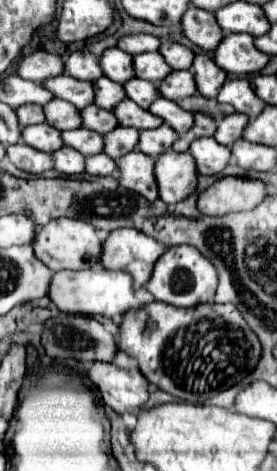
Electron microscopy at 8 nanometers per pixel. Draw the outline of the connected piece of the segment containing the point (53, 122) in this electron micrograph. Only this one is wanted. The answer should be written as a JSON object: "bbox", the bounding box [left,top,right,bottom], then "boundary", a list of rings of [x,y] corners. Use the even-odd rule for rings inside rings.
{"bbox":[44,98,82,130],"boundary":[[[54,98],[44,106],[44,114],[46,122],[58,130],[72,130],[72,128],[76,130],[78,126],[82,126],[82,118],[78,118],[80,110],[58,98]]]}

